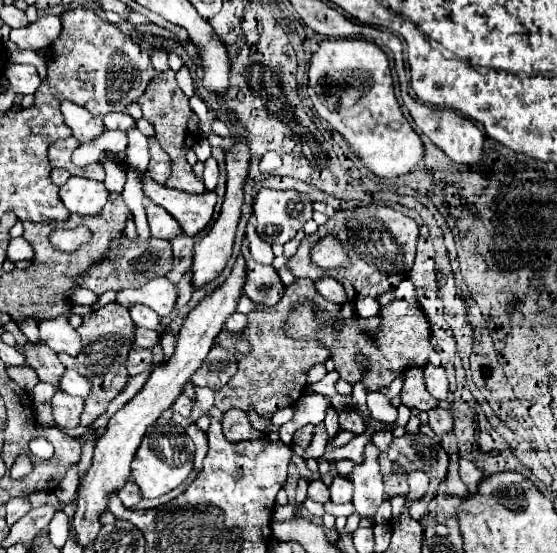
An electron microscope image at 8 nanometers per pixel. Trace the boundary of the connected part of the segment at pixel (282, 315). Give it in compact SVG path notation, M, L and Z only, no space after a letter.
M296 279L292 285L288 285L284 291L284 297L274 307L256 305L248 313L248 325L242 331L242 337L252 343L252 353L248 357L238 355L238 359L242 359L238 361L238 373L228 381L226 387L216 391L216 397L214 397L214 405L222 413L226 413L232 407L238 407L242 411L254 409L260 417L272 419L274 411L292 407L300 399L306 387L308 371L316 363L324 363L330 357L330 351L320 347L318 341L300 341L284 335L284 329L282 329L284 319L288 317L288 311L292 311L292 305L300 297L310 297L314 303L318 303L328 319L337 316L340 311L340 305L322 300L322 295L316 291L315 283L310 279Z

